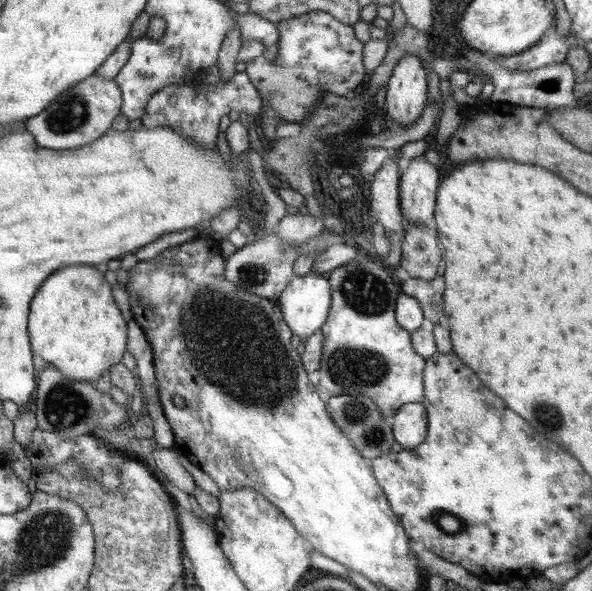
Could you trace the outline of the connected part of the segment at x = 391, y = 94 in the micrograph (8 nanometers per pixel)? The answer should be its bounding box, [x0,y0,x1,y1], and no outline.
[384,54,427,125]

